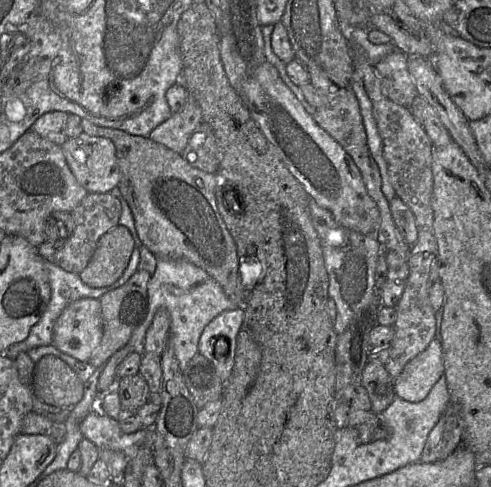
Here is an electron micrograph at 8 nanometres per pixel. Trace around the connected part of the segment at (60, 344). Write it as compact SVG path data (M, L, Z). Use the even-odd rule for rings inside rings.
M82 298L69 304L56 321L53 344L61 352L89 362L100 346L104 322L100 299Z

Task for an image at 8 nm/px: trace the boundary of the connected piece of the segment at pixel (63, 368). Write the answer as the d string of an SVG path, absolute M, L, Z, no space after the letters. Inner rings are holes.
M46 355L36 364L32 388L43 402L72 408L84 397L85 385L62 359Z

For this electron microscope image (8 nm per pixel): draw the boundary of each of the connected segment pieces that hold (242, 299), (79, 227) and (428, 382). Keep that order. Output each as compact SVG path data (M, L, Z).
M84 118L81 120L81 125L82 131L86 134L105 137L114 143L120 170L118 187L132 211L137 235L142 245L158 258L184 260L202 268L222 287L231 301L245 309L250 291L242 283L237 247L217 205L216 190L222 186L221 176L216 172L208 173L193 167L181 154L149 137L98 126Z
M88 193L70 212L74 228L65 243L56 249L54 263L68 272L79 274L89 263L96 249L98 240L107 231L119 225L122 205L111 193Z
M434 338L428 347L409 361L393 381L394 393L401 399L416 403L425 399L444 374L440 338Z

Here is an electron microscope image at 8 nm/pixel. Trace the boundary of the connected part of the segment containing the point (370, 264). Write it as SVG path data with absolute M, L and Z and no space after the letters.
M309 199L312 224L319 236L324 265L328 275L328 294L336 305L335 332L343 333L351 322L378 296L376 267L382 247L374 234L362 234L339 225L330 211Z

